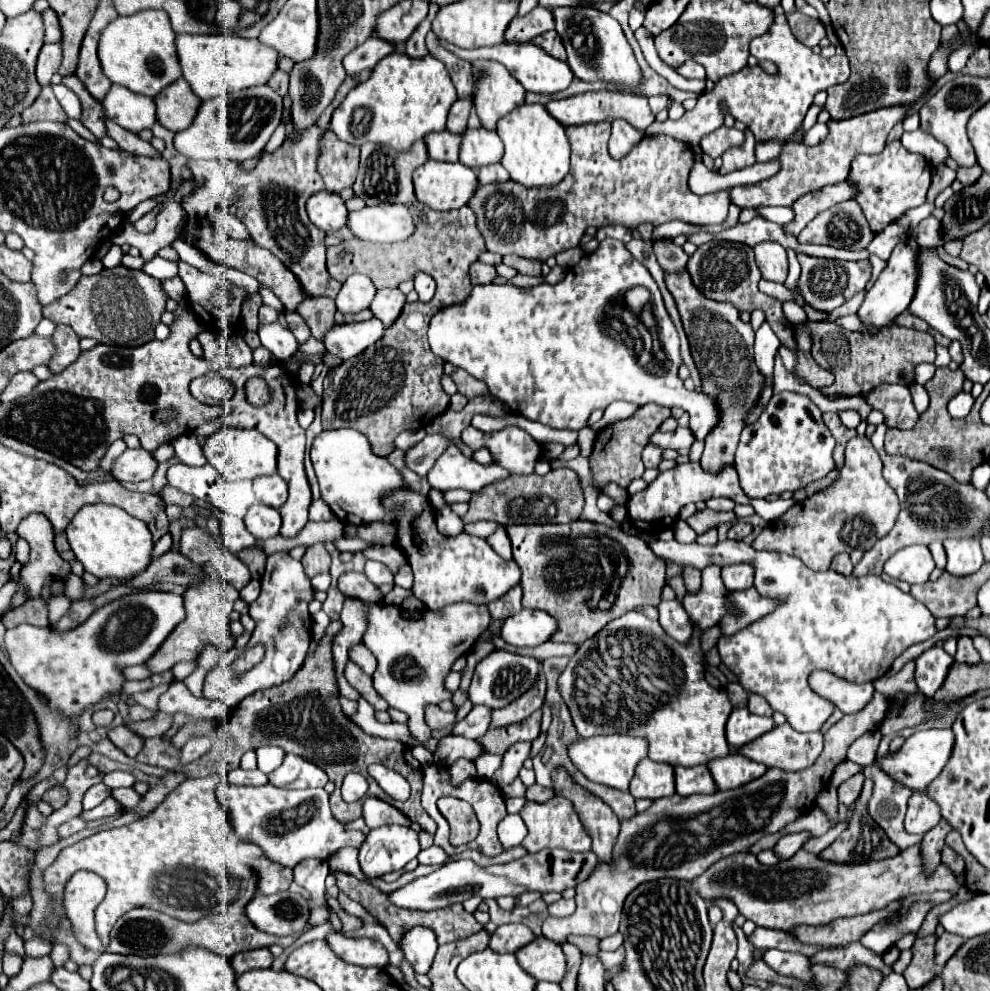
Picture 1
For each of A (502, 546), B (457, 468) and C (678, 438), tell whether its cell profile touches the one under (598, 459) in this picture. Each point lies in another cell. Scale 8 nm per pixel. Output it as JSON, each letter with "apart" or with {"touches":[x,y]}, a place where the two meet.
{"A":"apart","B":"apart","C":{"touches":[652,435]}}

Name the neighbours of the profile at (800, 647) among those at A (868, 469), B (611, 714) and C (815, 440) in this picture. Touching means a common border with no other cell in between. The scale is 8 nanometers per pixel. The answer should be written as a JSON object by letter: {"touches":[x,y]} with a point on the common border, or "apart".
{"A":{"touches":[792,556]},"B":{"touches":[712,564]},"C":"apart"}

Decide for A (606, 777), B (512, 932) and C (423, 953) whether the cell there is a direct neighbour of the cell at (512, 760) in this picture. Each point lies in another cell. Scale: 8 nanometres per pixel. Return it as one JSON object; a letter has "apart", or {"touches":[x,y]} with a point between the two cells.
{"A":"apart","B":"apart","C":"apart"}

